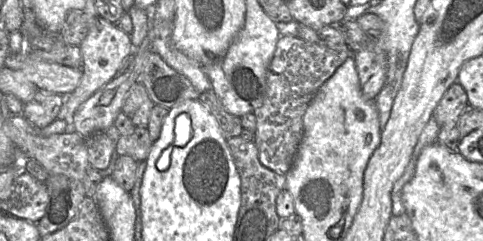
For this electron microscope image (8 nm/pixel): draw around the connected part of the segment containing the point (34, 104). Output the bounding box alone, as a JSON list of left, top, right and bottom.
[22,91,65,128]

